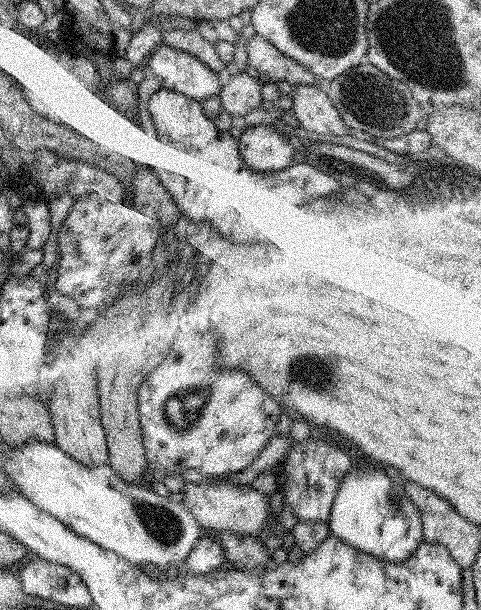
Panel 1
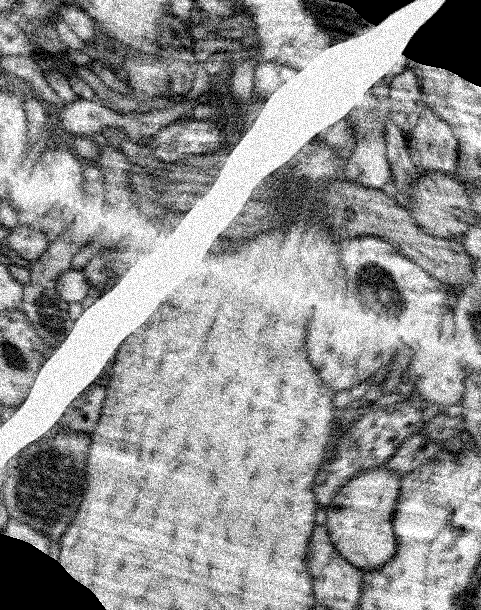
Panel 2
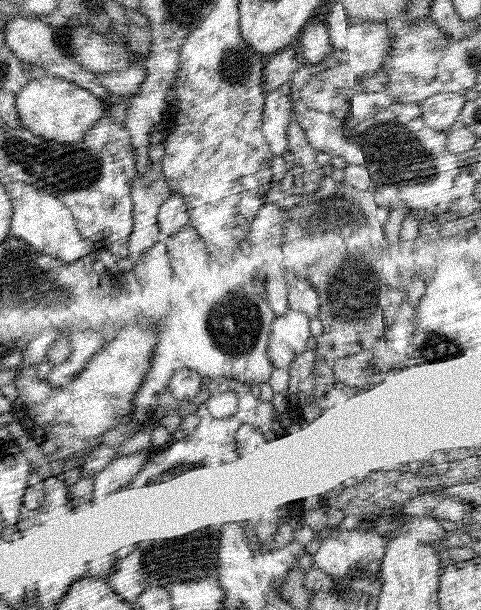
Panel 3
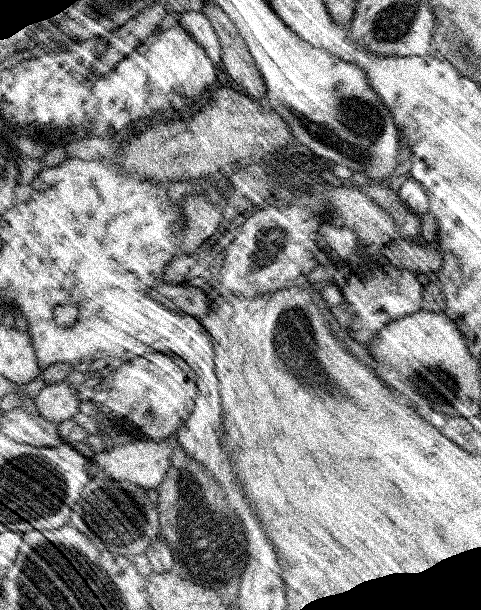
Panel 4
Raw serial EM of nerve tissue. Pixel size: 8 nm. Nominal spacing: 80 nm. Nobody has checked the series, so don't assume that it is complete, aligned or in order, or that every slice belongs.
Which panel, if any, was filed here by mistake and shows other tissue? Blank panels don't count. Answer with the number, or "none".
3

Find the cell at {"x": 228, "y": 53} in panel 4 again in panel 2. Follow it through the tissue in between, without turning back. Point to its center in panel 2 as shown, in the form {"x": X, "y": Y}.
{"x": 432, "y": 141}

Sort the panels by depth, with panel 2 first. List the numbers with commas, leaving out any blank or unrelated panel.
2, 1, 4

